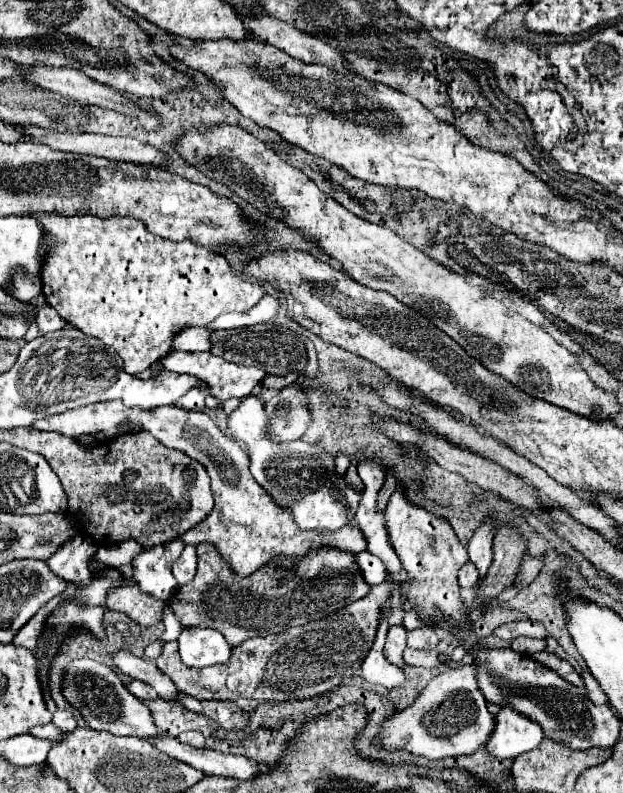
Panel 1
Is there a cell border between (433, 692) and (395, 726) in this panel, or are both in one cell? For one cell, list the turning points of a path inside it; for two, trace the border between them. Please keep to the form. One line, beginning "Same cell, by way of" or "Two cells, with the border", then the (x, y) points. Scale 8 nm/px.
Same cell, by way of (418, 715)

